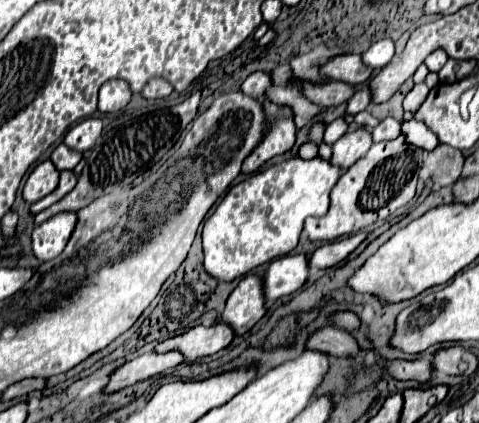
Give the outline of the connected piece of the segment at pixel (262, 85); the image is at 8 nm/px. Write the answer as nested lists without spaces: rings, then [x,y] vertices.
[[[254,72],[254,74],[250,74],[246,80],[244,80],[244,84],[242,84],[242,92],[244,94],[248,94],[248,96],[252,96],[252,98],[264,98],[264,90],[270,86],[272,82],[270,82],[270,76],[268,74],[264,74],[264,72]]]

